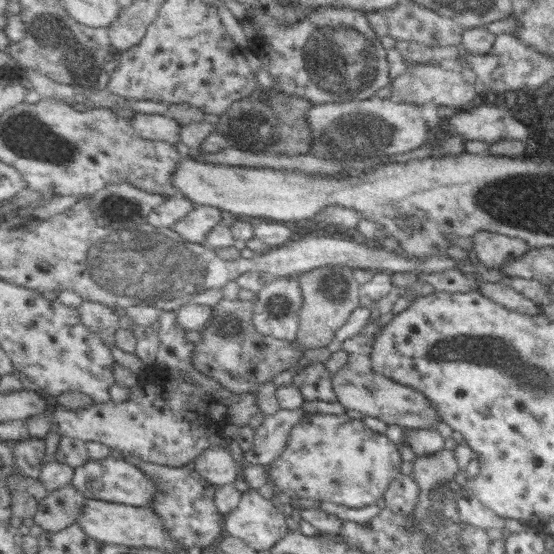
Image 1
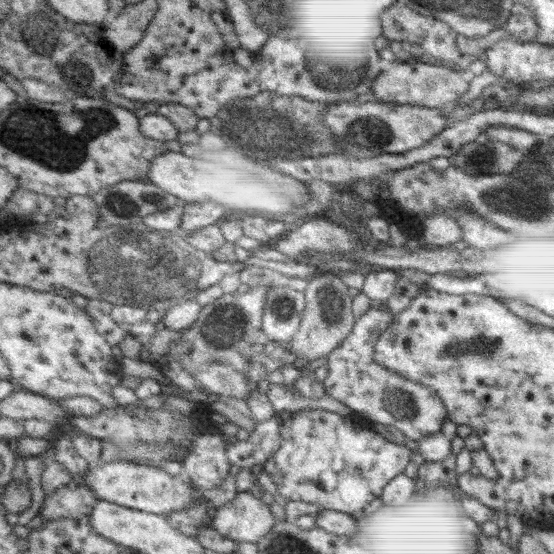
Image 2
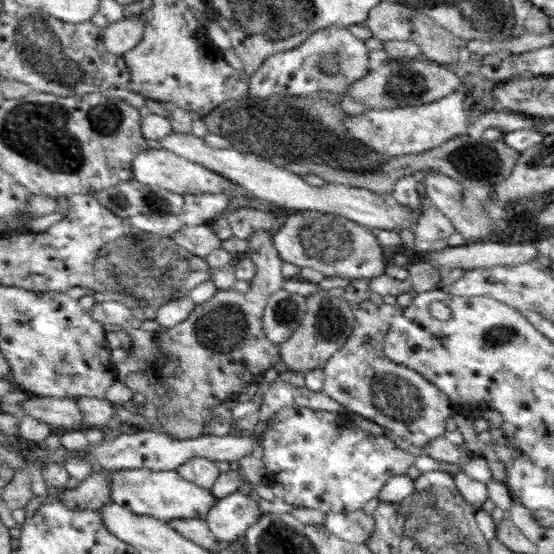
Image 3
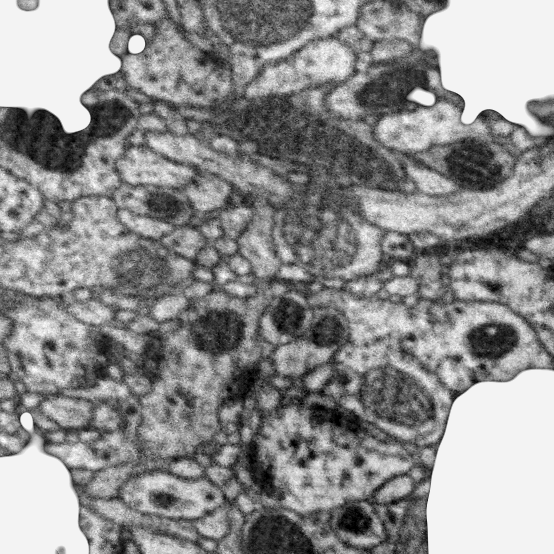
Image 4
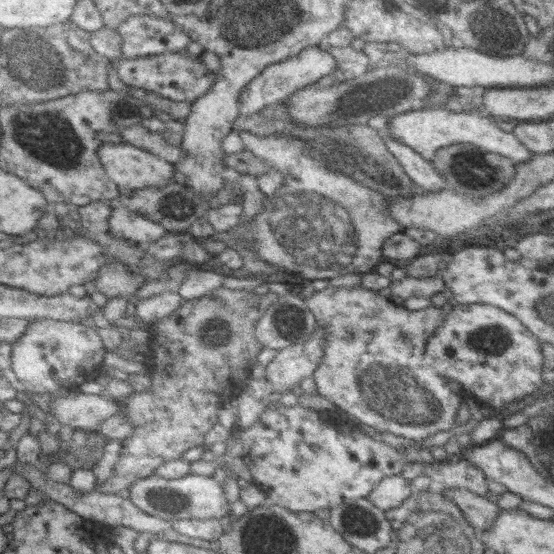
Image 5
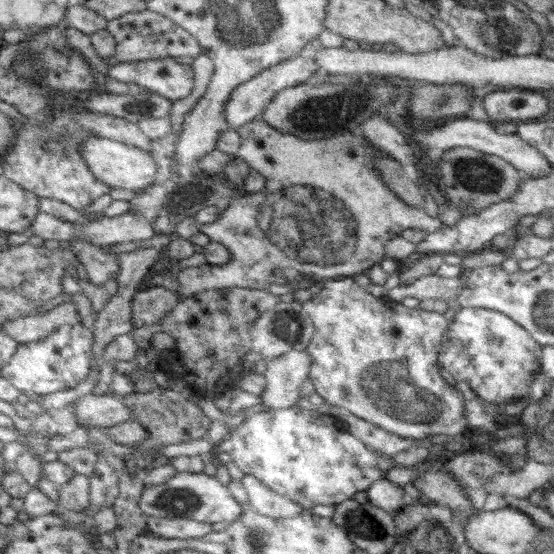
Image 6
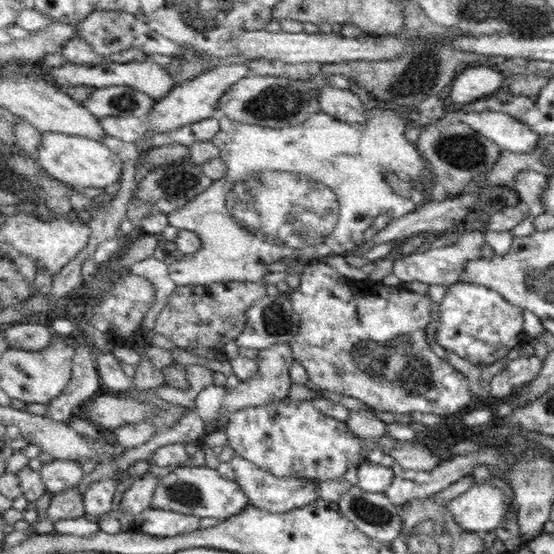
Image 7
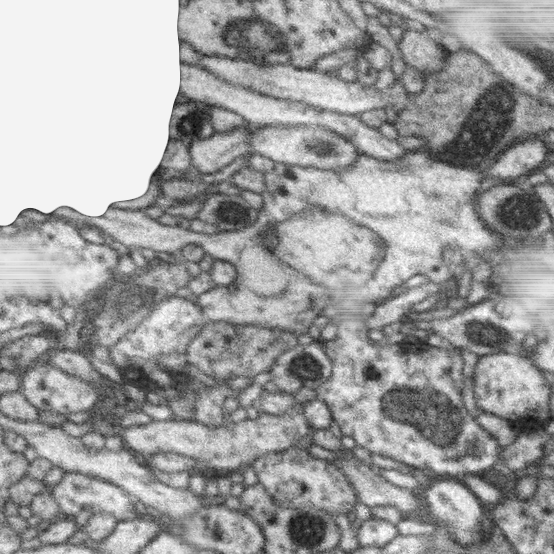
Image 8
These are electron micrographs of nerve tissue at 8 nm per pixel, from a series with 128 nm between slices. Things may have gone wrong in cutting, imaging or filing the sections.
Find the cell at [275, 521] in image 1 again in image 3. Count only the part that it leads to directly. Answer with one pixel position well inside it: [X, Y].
[234, 516]

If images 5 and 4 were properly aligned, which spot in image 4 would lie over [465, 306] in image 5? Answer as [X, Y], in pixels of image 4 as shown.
[465, 306]

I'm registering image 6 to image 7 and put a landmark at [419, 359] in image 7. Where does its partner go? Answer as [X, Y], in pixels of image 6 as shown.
[429, 381]

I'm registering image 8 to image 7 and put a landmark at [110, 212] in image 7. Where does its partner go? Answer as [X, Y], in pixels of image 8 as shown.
[155, 237]

